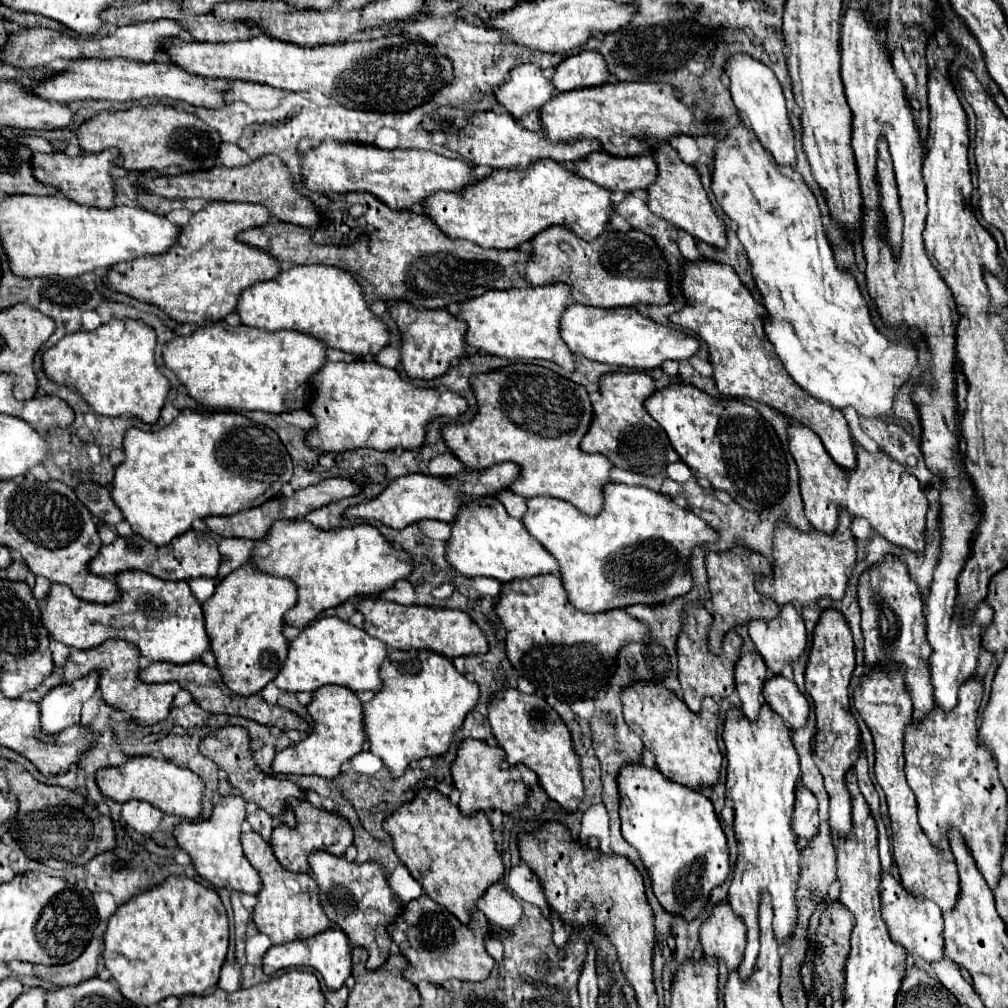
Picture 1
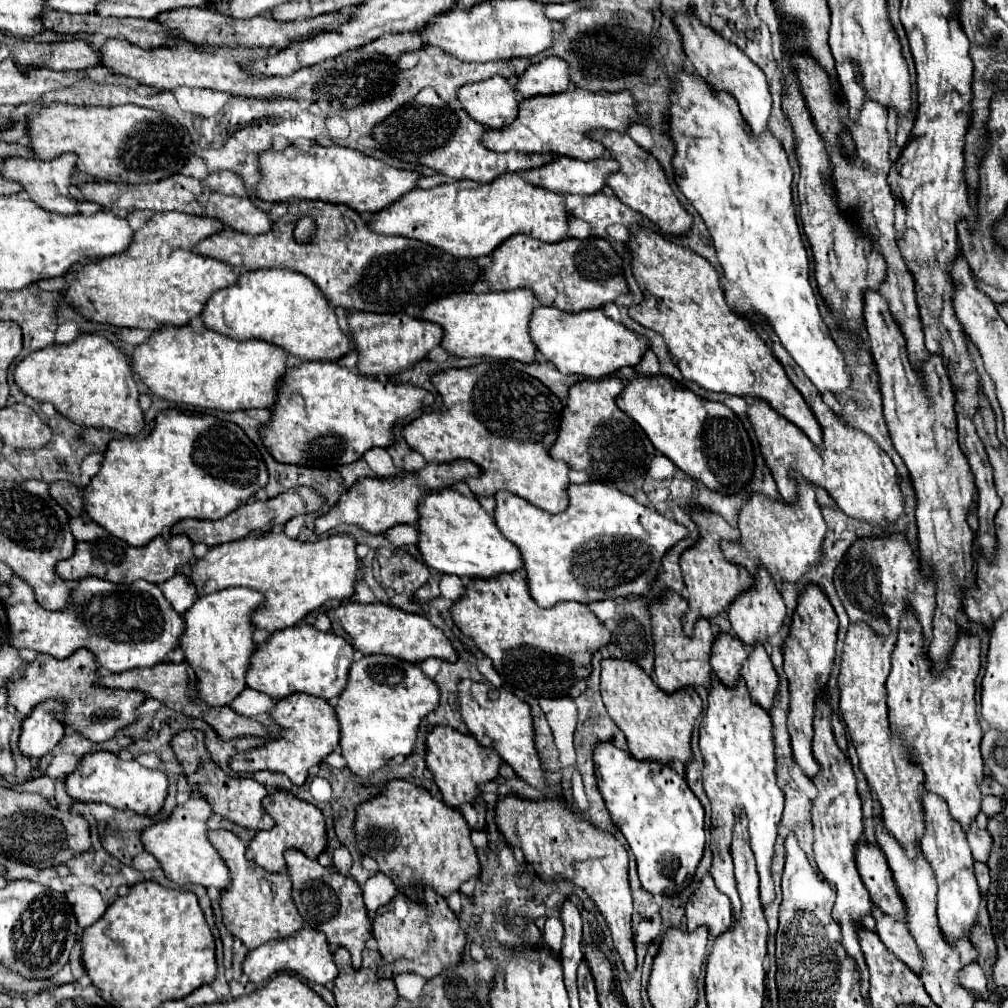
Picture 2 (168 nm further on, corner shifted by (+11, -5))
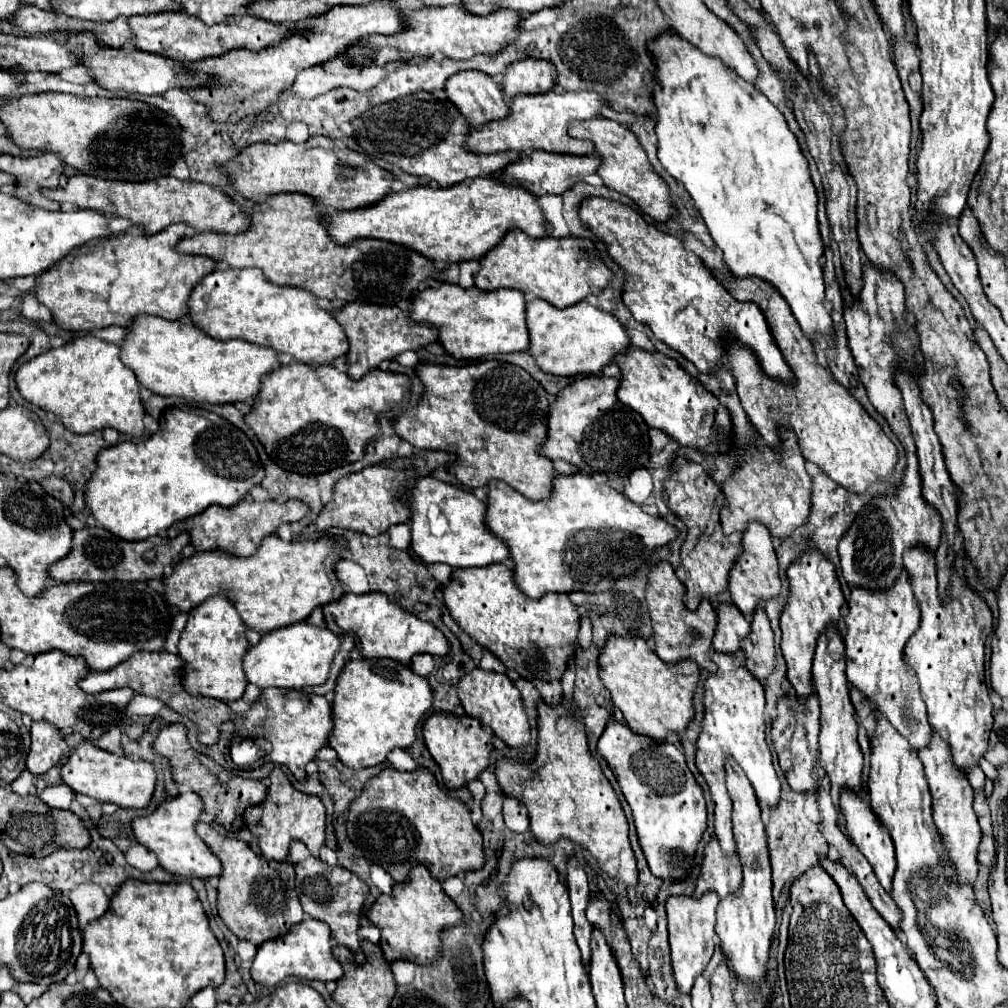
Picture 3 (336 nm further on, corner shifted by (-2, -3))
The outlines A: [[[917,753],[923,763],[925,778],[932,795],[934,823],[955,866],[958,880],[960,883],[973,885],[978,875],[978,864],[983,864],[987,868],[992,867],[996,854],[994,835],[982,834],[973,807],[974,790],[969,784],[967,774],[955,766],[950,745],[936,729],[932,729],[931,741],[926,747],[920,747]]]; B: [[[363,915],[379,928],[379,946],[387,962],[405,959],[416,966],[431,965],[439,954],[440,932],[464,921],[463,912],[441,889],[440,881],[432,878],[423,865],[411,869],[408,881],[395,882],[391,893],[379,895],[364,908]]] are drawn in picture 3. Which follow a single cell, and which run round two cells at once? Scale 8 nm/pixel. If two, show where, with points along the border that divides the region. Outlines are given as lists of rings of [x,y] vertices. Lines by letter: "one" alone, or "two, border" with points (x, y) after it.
A: two, border (982, 834), (976, 850), (978, 863)
B: one

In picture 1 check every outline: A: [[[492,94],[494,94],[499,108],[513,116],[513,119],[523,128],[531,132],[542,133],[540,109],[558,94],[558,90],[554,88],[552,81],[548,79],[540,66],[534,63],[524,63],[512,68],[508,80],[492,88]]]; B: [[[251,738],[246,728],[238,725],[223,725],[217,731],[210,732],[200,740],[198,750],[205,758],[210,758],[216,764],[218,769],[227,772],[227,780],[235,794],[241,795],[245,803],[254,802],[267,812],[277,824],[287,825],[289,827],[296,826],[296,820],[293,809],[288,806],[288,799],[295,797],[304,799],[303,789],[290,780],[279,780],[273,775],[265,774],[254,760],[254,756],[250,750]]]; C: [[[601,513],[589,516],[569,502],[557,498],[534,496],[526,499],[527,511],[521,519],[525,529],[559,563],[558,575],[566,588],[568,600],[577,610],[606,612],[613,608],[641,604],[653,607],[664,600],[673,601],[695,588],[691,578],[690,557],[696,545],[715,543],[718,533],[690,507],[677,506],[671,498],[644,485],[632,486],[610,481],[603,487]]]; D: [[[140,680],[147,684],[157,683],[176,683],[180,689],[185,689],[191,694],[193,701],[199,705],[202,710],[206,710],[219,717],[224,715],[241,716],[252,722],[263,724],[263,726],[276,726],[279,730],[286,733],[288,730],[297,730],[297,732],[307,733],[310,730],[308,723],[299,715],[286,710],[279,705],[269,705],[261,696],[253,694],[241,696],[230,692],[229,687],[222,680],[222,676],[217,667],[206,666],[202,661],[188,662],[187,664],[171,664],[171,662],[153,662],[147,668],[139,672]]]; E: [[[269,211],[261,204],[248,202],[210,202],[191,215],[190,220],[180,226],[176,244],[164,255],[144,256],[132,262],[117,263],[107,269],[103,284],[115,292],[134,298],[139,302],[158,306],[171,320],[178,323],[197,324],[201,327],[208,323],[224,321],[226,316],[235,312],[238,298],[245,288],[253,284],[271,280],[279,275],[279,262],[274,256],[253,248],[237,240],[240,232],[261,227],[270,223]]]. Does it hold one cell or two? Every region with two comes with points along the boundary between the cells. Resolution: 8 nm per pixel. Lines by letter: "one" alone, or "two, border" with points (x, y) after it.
A: one
B: one
C: one
D: one
E: one

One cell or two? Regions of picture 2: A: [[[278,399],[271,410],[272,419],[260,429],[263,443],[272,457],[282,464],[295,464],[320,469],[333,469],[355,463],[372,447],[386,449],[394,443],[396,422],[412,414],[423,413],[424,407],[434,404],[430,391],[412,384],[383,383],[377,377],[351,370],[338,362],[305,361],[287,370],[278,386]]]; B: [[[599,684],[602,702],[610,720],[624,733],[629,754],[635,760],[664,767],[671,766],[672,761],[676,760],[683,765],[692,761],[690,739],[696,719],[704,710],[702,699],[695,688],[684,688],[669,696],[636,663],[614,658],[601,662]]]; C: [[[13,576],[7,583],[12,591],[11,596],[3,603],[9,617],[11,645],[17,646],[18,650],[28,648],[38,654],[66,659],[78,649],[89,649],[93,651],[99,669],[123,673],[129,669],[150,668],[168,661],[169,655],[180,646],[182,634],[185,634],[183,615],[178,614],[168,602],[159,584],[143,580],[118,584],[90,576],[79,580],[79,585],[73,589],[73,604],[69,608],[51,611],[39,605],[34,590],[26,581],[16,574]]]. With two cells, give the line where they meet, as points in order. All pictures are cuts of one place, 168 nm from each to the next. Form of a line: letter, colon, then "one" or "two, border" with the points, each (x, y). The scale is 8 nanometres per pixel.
A: one
B: one
C: one

